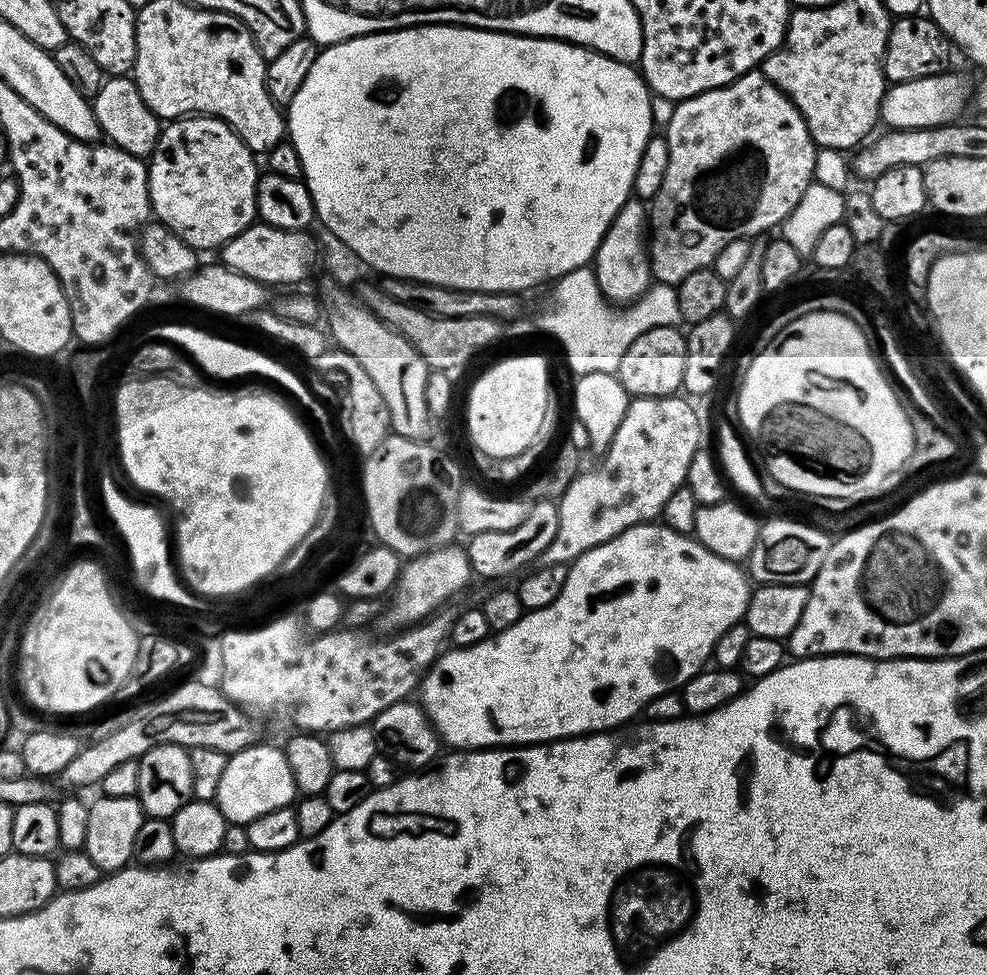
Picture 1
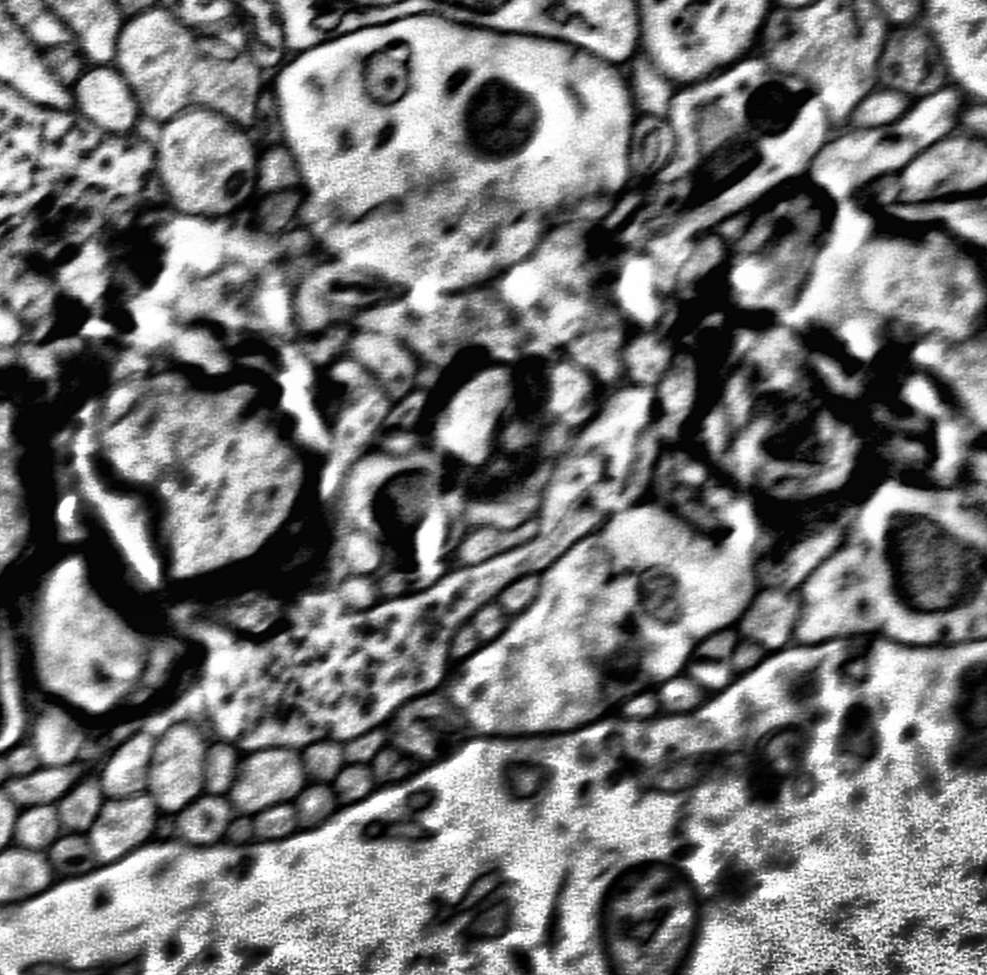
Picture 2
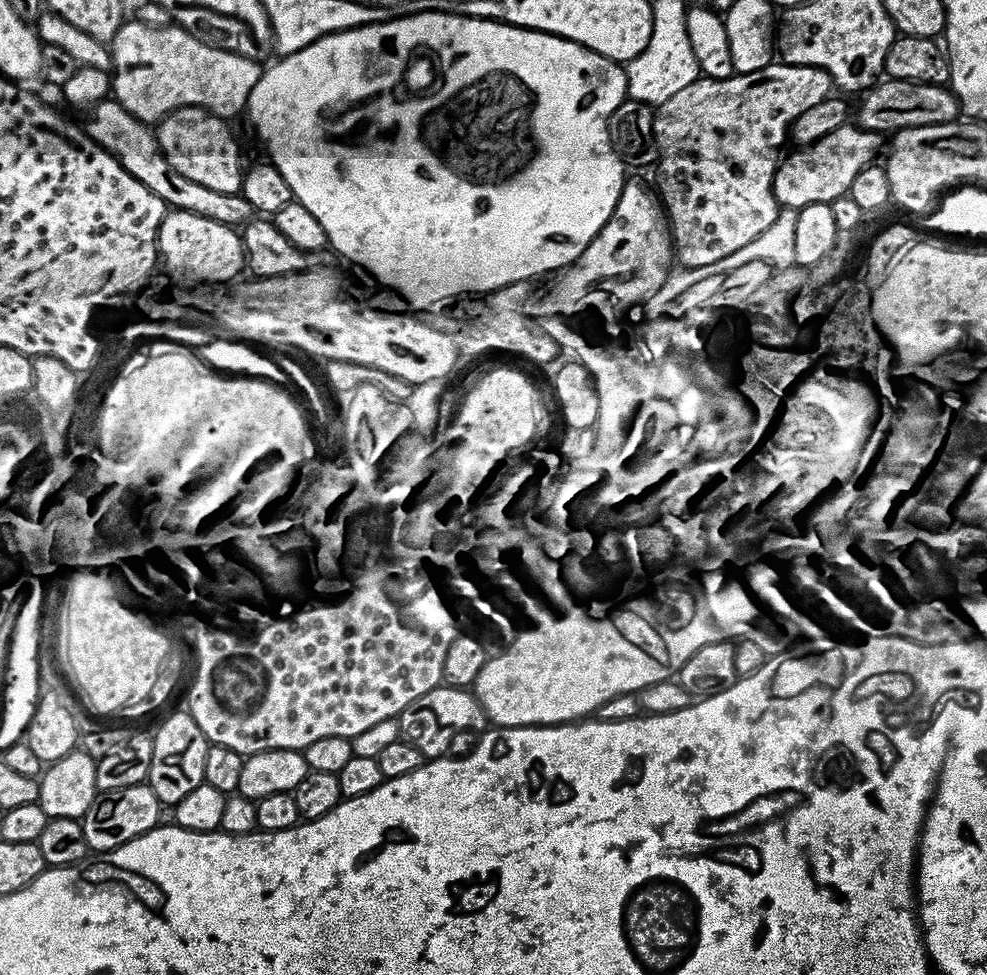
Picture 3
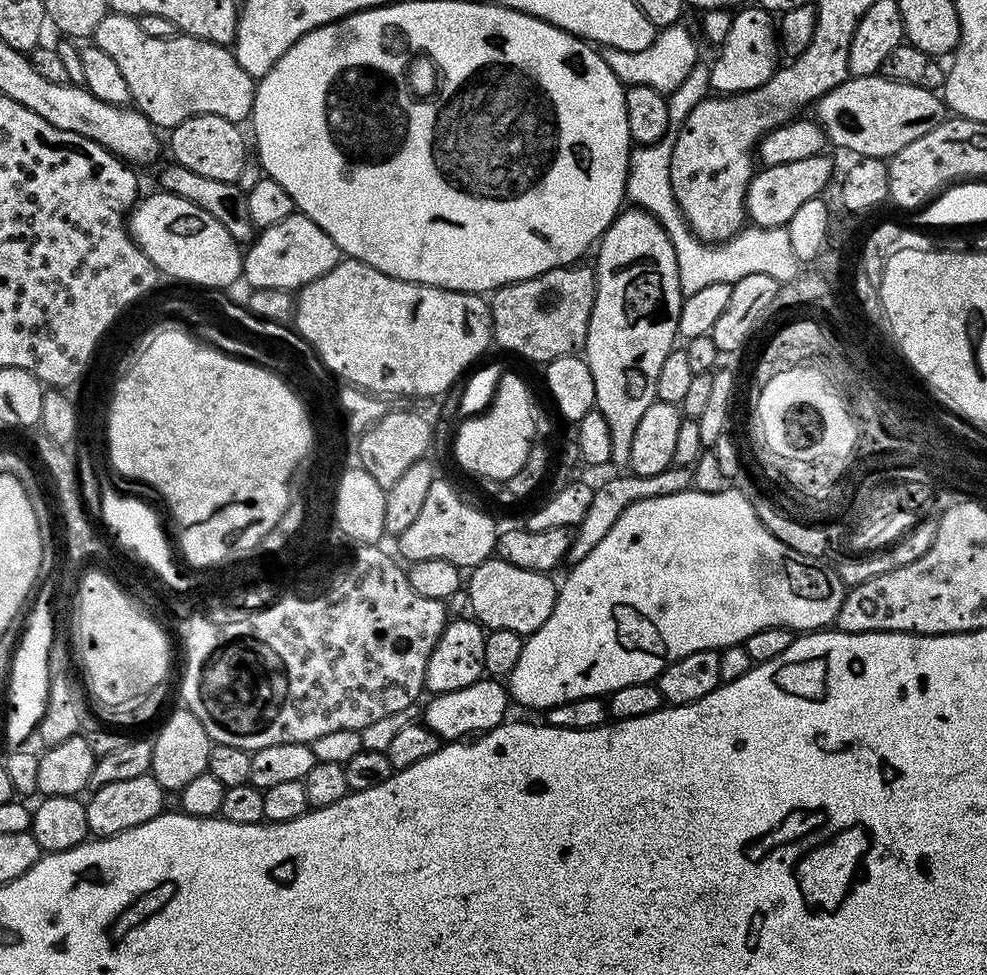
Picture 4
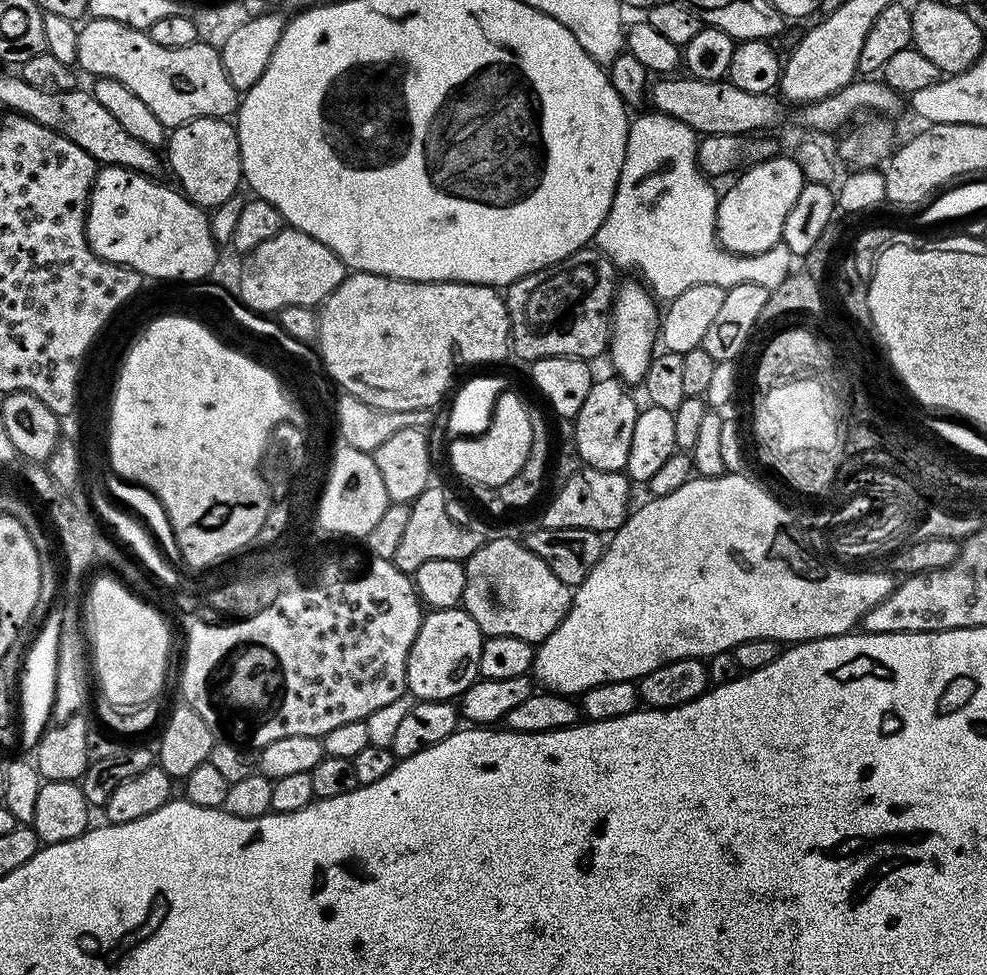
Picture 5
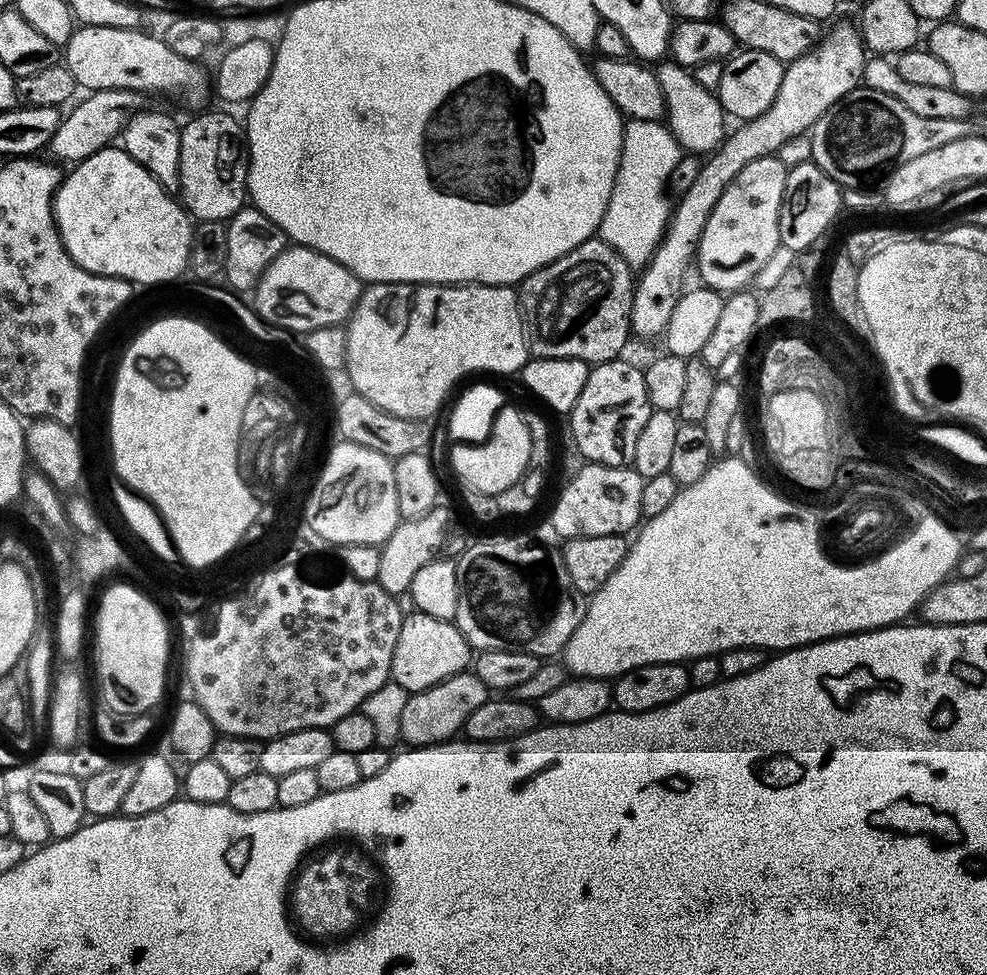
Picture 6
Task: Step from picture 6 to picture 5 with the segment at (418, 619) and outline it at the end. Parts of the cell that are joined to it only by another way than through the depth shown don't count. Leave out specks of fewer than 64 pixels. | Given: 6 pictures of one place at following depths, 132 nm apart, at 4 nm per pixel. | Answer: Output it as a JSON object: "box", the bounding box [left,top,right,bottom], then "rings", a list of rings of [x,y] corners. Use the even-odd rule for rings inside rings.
{"box":[406,606,484,701],"rings":[[[462,606],[455,608],[434,608],[425,611],[424,621],[418,630],[418,636],[414,638],[414,646],[410,646],[410,658],[406,662],[406,682],[408,692],[421,700],[446,700],[455,701],[464,695],[471,684],[481,679],[478,670],[478,661],[482,659],[482,642],[484,631],[470,618],[470,614]]]}

